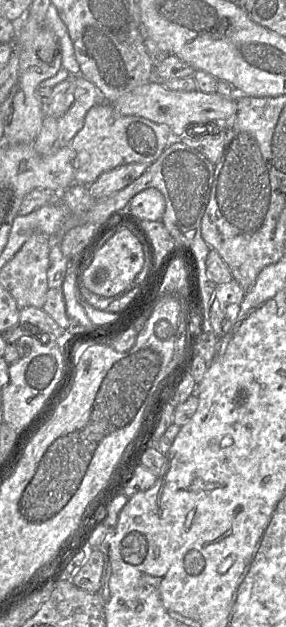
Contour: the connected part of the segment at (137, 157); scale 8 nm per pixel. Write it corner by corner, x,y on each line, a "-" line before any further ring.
102,100
90,108
85,117
83,127
74,136
69,145
76,152
74,184
89,186
102,173
121,165
144,163
150,166
160,157
171,142
176,142
177,140
178,138
173,137
170,130
165,126
156,124
140,116
121,115
114,109
112,104

